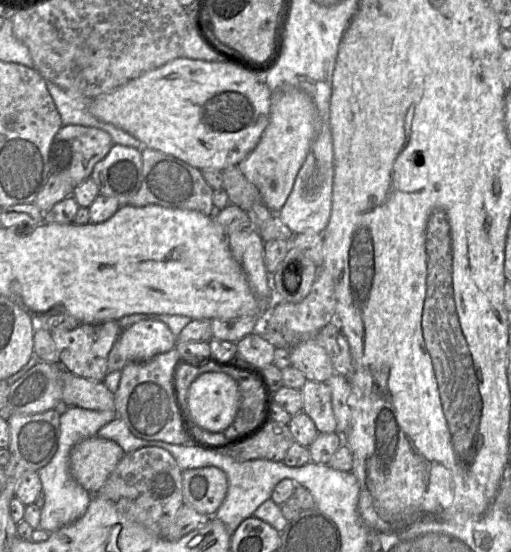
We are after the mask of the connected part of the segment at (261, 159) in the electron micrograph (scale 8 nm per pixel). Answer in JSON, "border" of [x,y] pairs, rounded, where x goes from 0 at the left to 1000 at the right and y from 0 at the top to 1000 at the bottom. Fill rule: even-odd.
{"border":[[[552,156],[548,161],[532,165],[526,223],[503,264],[464,299],[481,324],[505,342],[513,364],[532,384],[542,388],[556,373],[620,239],[622,208],[618,196],[597,167],[569,156]]]}

